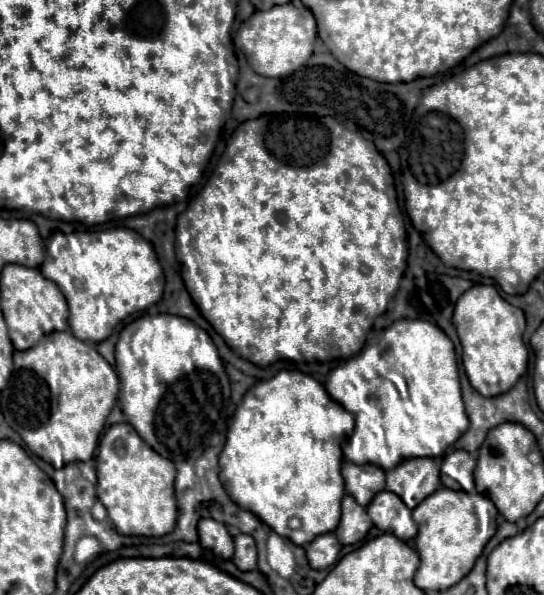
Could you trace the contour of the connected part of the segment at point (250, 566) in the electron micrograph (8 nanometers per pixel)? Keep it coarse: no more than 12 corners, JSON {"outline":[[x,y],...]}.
{"outline":[[251,535],[235,537],[233,563],[241,571],[257,567],[257,547]]}

